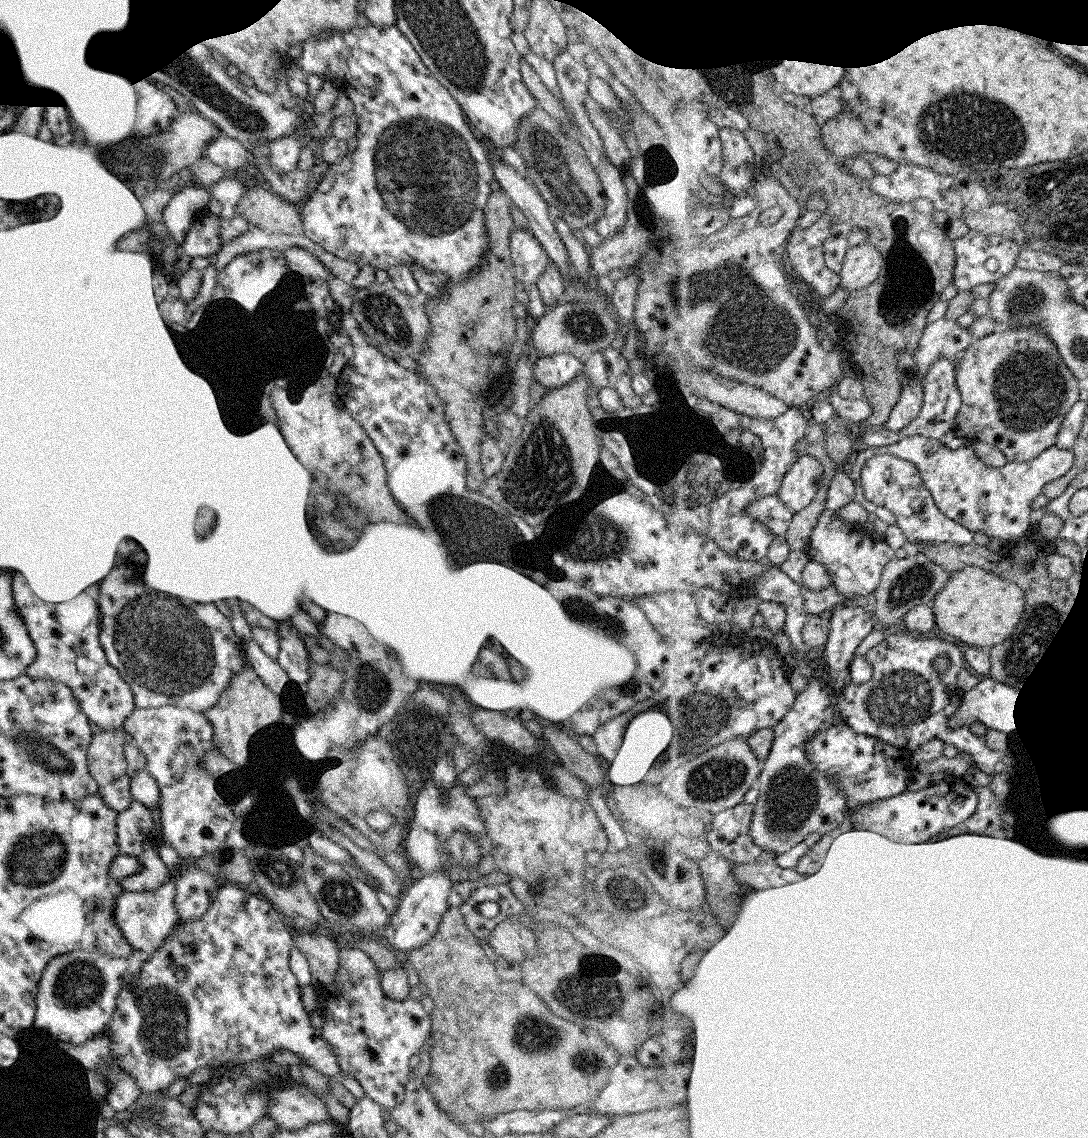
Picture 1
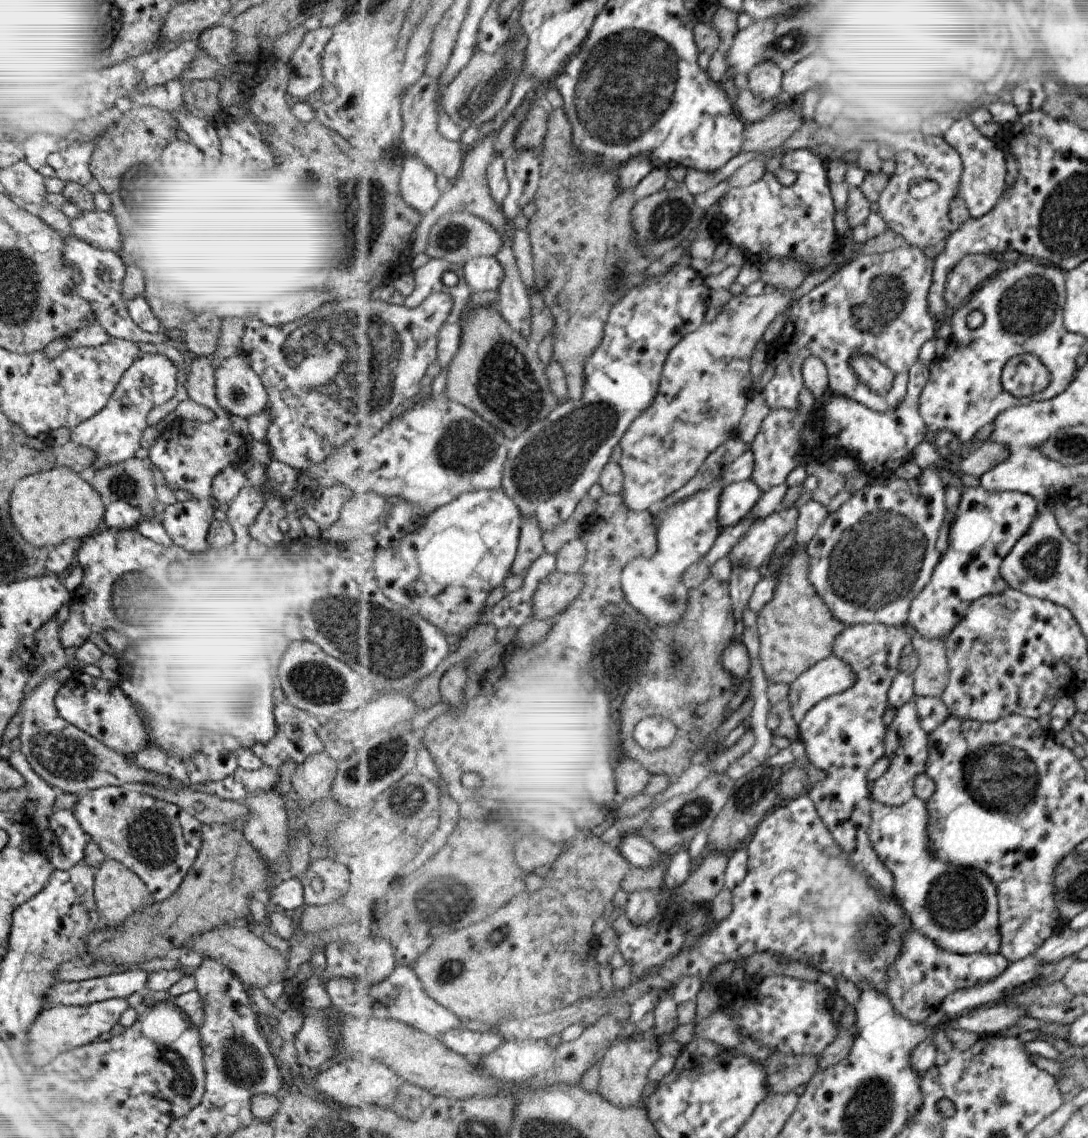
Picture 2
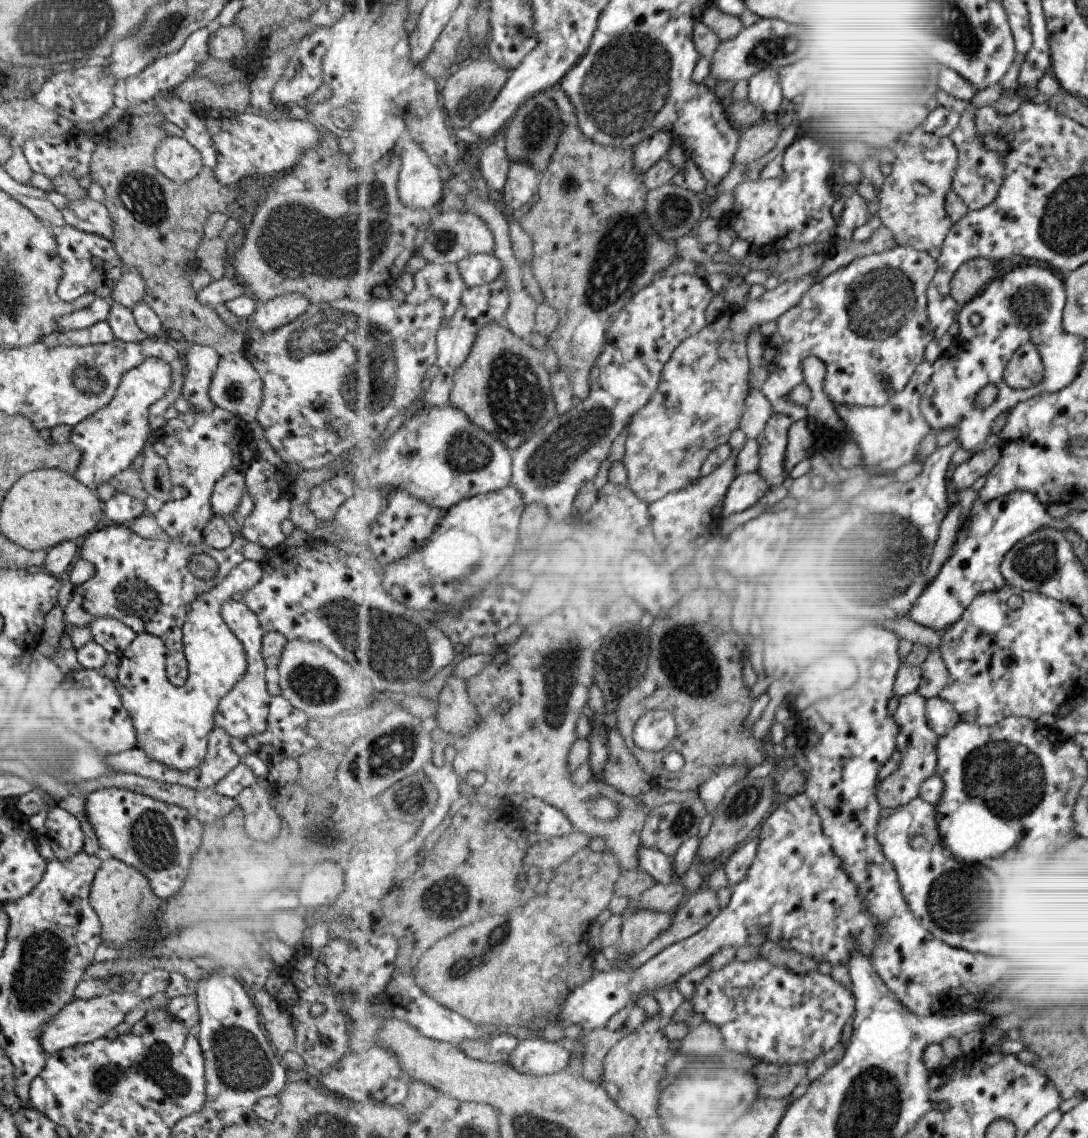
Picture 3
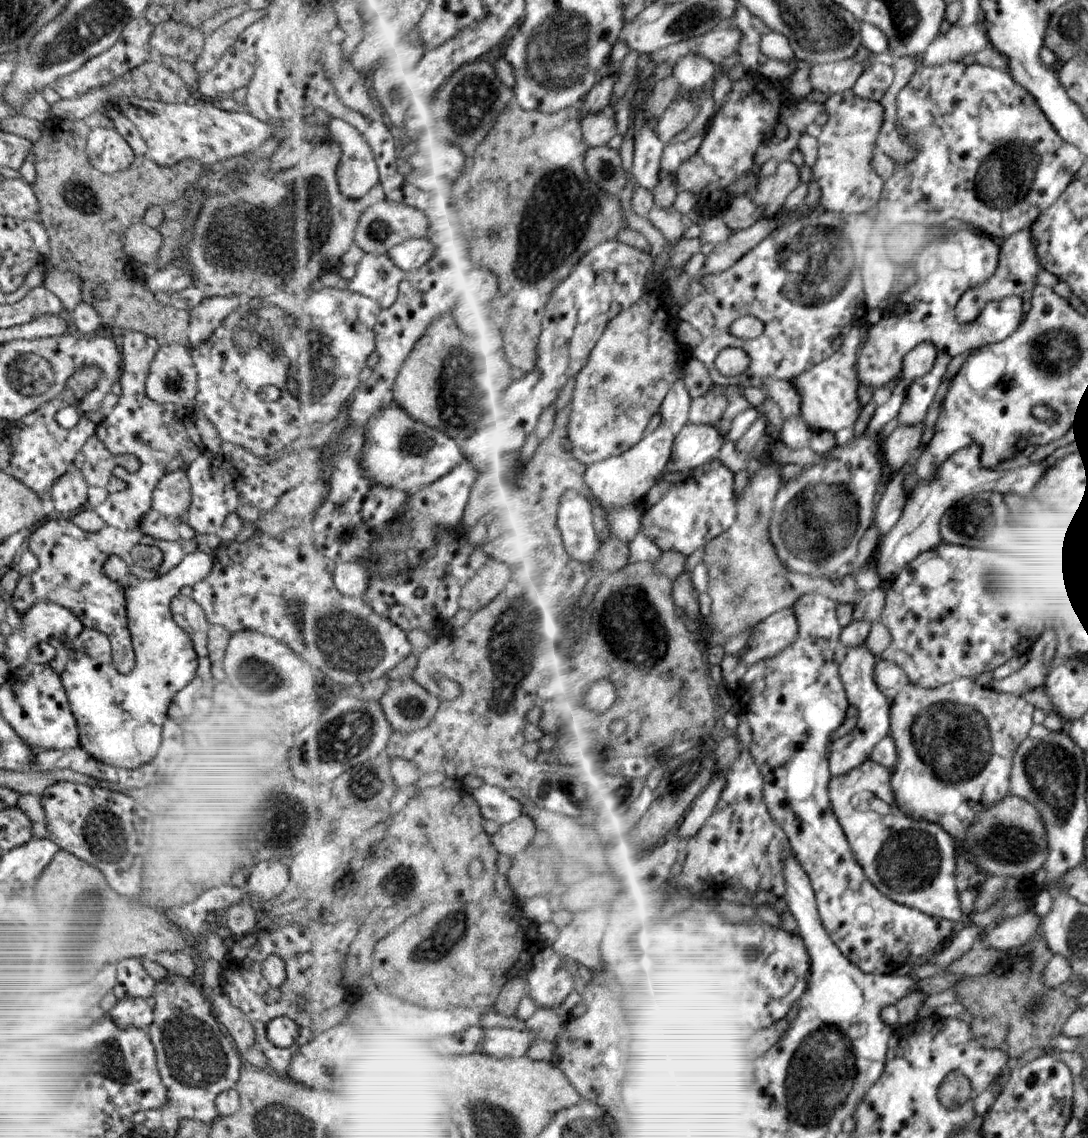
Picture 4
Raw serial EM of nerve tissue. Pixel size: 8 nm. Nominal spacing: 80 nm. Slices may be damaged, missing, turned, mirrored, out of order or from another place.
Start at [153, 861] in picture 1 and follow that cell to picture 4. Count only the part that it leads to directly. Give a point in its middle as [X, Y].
[858, 669]

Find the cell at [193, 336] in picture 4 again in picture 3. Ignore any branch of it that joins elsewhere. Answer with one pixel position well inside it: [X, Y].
[272, 314]

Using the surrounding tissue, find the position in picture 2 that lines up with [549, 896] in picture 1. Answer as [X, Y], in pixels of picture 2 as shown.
[485, 804]

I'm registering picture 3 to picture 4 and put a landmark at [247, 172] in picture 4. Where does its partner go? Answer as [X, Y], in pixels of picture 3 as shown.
[311, 181]

